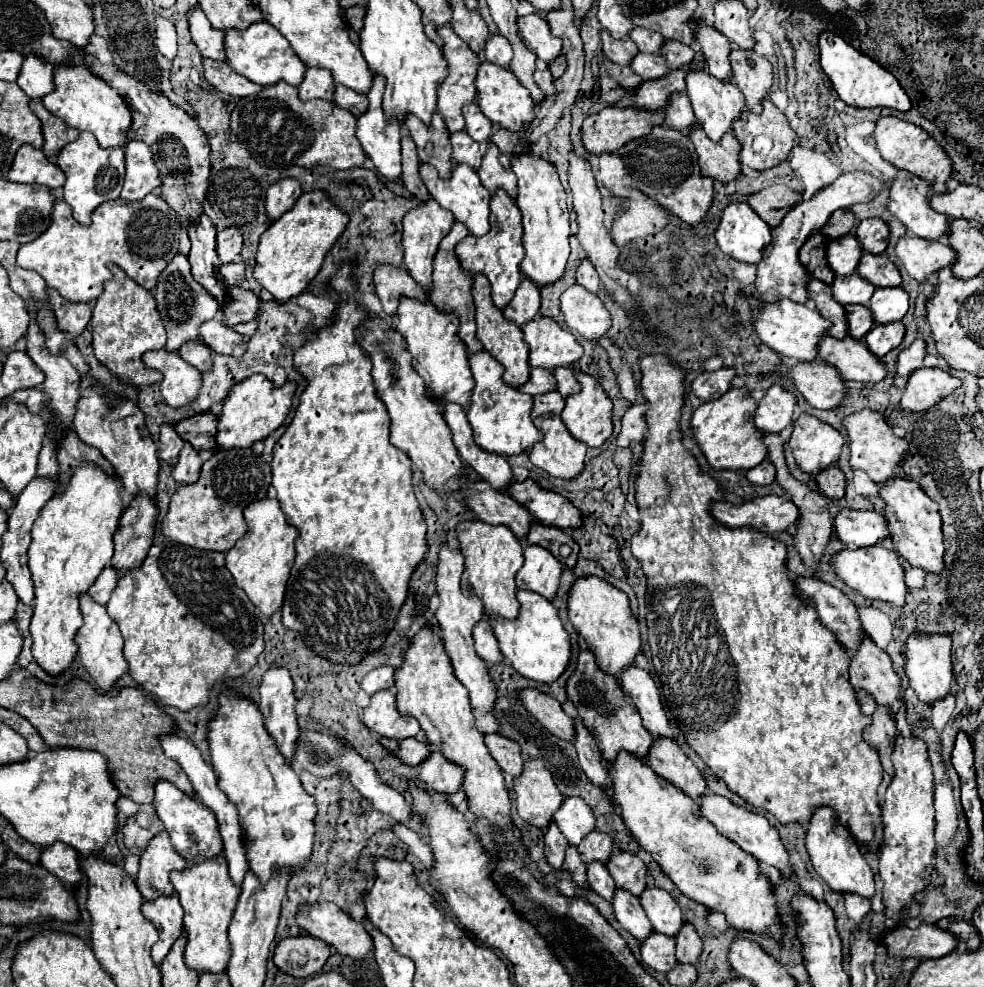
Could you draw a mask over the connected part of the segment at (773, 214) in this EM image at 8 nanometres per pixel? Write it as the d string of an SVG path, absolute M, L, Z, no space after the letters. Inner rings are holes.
M770 186L748 198L748 204L758 212L758 216L772 228L782 222L782 218L792 210L792 206L802 202L802 194L788 186Z

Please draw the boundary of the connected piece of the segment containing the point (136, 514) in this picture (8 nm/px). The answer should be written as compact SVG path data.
M138 494L120 518L120 528L114 534L114 556L110 568L126 574L142 566L154 538L156 498Z

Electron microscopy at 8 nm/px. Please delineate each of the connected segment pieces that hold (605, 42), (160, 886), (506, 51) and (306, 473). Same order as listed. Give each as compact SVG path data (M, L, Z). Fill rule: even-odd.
M602 30L602 50L604 56L620 66L630 66L632 58L640 52L638 46L632 40L616 40L608 34L608 30Z
M162 832L152 838L148 848L140 856L140 872L136 878L136 886L144 900L170 896L174 892L170 884L170 872L184 868L186 860L176 854L174 846L170 844L168 832Z
M492 36L488 42L486 42L486 48L484 48L484 58L486 62L492 62L500 68L510 68L510 62L512 62L512 46L508 44L508 40L504 36Z
M344 262L330 280L330 286L338 292L330 324L320 328L312 340L306 340L294 352L294 368L308 384L292 422L274 446L272 460L276 498L286 522L298 530L296 562L286 588L282 622L286 628L300 632L316 654L324 654L330 662L348 664L360 662L360 658L384 644L406 600L408 580L428 550L428 528L412 490L412 462L402 450L390 444L390 416L376 394L370 376L370 356L362 350L354 334L360 322L368 318L368 312L358 304L358 286L352 270L354 266Z

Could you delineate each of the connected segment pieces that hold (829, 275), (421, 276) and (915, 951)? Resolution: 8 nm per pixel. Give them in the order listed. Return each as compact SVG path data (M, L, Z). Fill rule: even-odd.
M814 234L806 240L804 248L800 250L800 262L804 264L804 268L808 270L810 276L824 280L826 284L832 284L832 280L836 278L836 274L832 272L832 268L828 266L828 262L824 260L826 254L826 244L828 244L828 236L824 234Z
M430 200L428 204L410 210L404 216L402 224L404 224L402 246L404 246L404 252L406 252L404 254L406 270L422 288L428 288L430 282L432 282L432 260L434 260L434 254L438 250L440 240L450 232L452 224L454 224L454 218L452 218L452 214L448 214L448 210L440 208L436 200Z
M920 924L918 928L898 926L884 934L882 940L888 948L888 956L920 956L924 960L928 958L940 958L956 950L958 938L948 930L940 930L934 924Z

